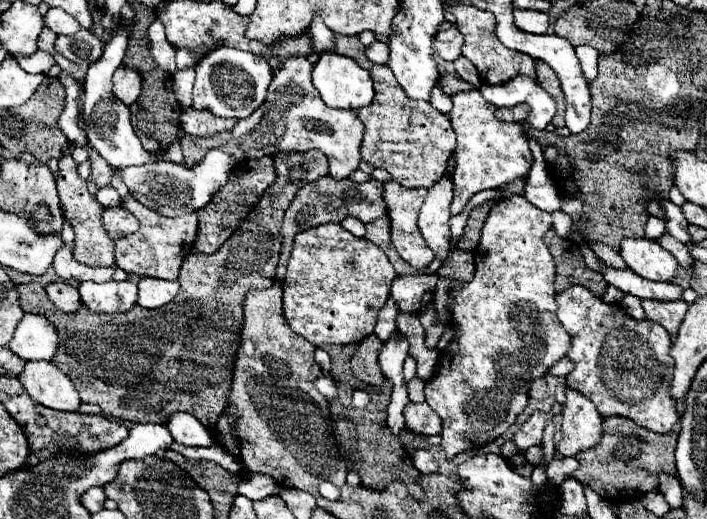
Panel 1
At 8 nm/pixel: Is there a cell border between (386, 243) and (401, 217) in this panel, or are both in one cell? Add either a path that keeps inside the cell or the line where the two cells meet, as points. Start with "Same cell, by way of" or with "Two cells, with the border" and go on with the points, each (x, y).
Two cells, with the border (387, 215), (391, 221), (392, 243), (399, 256), (416, 269), (423, 269), (428, 266)

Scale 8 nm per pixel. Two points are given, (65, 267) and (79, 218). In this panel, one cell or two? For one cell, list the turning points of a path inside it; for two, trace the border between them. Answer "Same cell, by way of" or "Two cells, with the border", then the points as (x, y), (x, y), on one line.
Two cells, with the border (63, 216), (67, 217), (71, 228), (74, 228), (75, 236), (72, 237), (73, 256), (80, 263), (92, 267), (107, 267), (115, 264)

